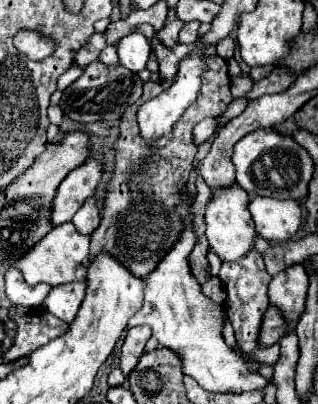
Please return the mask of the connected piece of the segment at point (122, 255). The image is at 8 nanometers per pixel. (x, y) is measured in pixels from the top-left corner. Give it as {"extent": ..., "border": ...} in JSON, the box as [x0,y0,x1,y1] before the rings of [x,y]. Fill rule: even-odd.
{"extent":[90,54,234,278],"border":[[[216,54],[210,56],[206,62],[208,62],[208,72],[202,76],[202,88],[198,100],[188,108],[182,120],[176,122],[174,130],[156,142],[154,154],[150,154],[150,146],[144,142],[140,132],[134,130],[136,112],[140,104],[144,104],[152,96],[158,96],[174,80],[146,82],[142,98],[124,112],[120,122],[120,140],[114,144],[116,168],[112,182],[108,184],[108,194],[104,200],[104,216],[100,226],[92,232],[92,246],[90,246],[92,258],[100,250],[106,250],[112,256],[116,256],[120,264],[132,270],[132,274],[146,278],[156,268],[164,252],[172,248],[178,234],[182,232],[182,222],[176,216],[174,206],[178,202],[178,188],[182,188],[184,180],[188,178],[194,156],[198,152],[198,146],[192,140],[192,130],[204,118],[222,116],[228,104],[234,100],[230,94],[230,76],[228,76],[226,60]]]}

